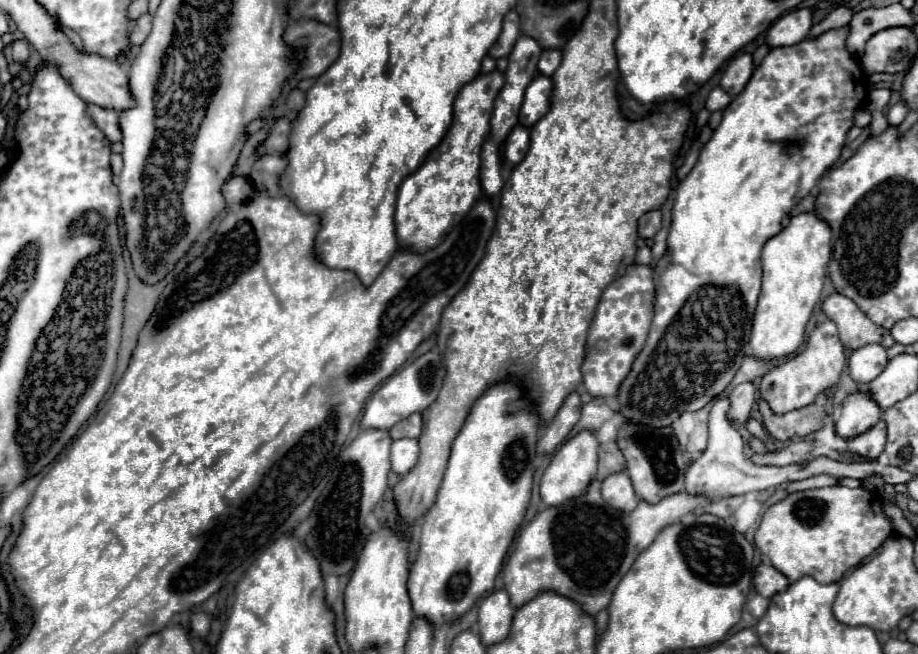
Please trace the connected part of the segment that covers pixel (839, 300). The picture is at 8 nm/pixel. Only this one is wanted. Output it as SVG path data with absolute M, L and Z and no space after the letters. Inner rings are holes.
M841 293L829 295L823 303L823 311L837 325L839 339L849 349L859 349L869 343L891 347L895 343L889 329L875 325L851 299L845 299Z

